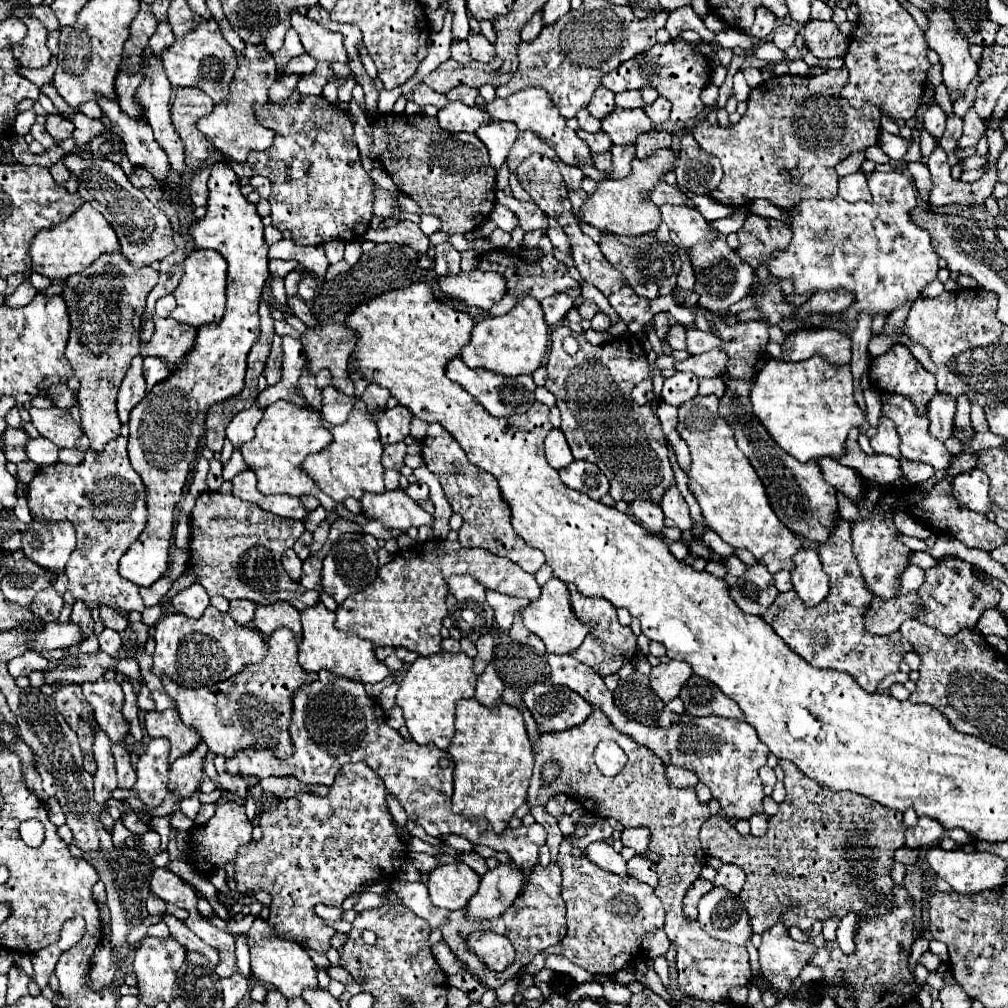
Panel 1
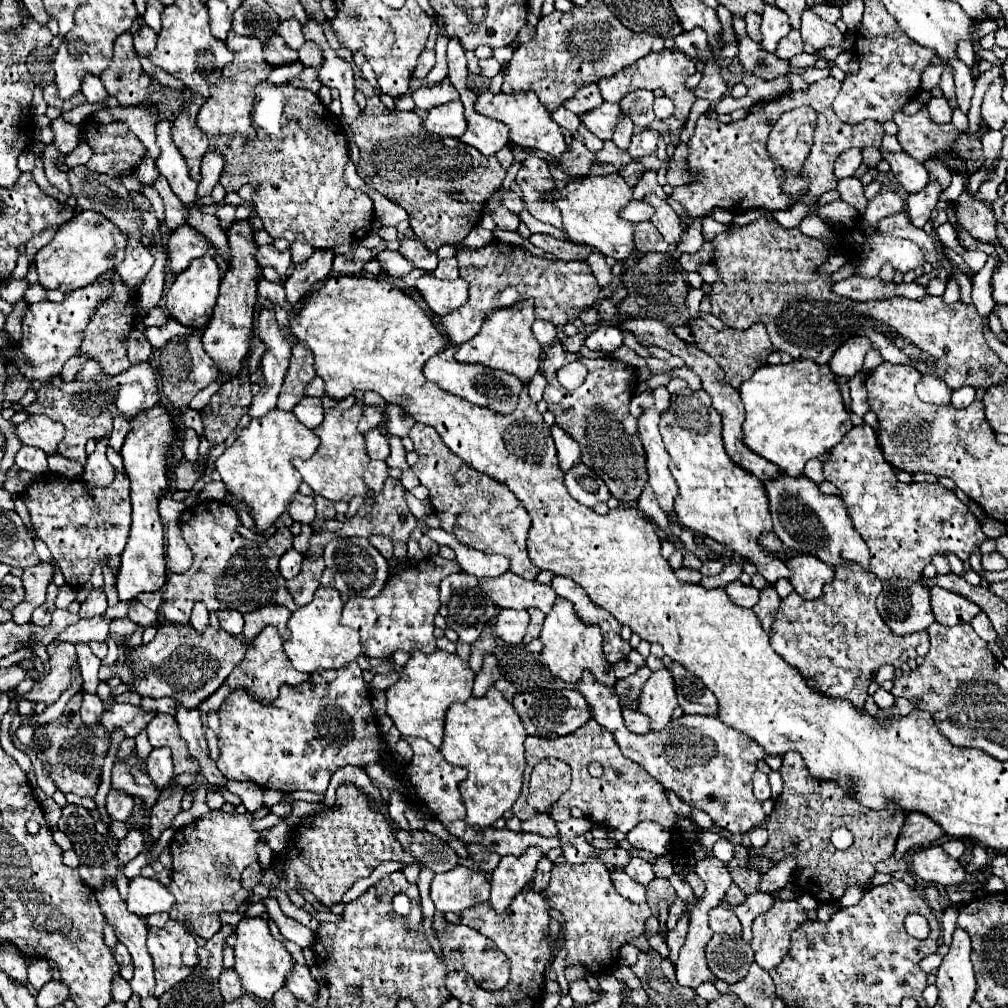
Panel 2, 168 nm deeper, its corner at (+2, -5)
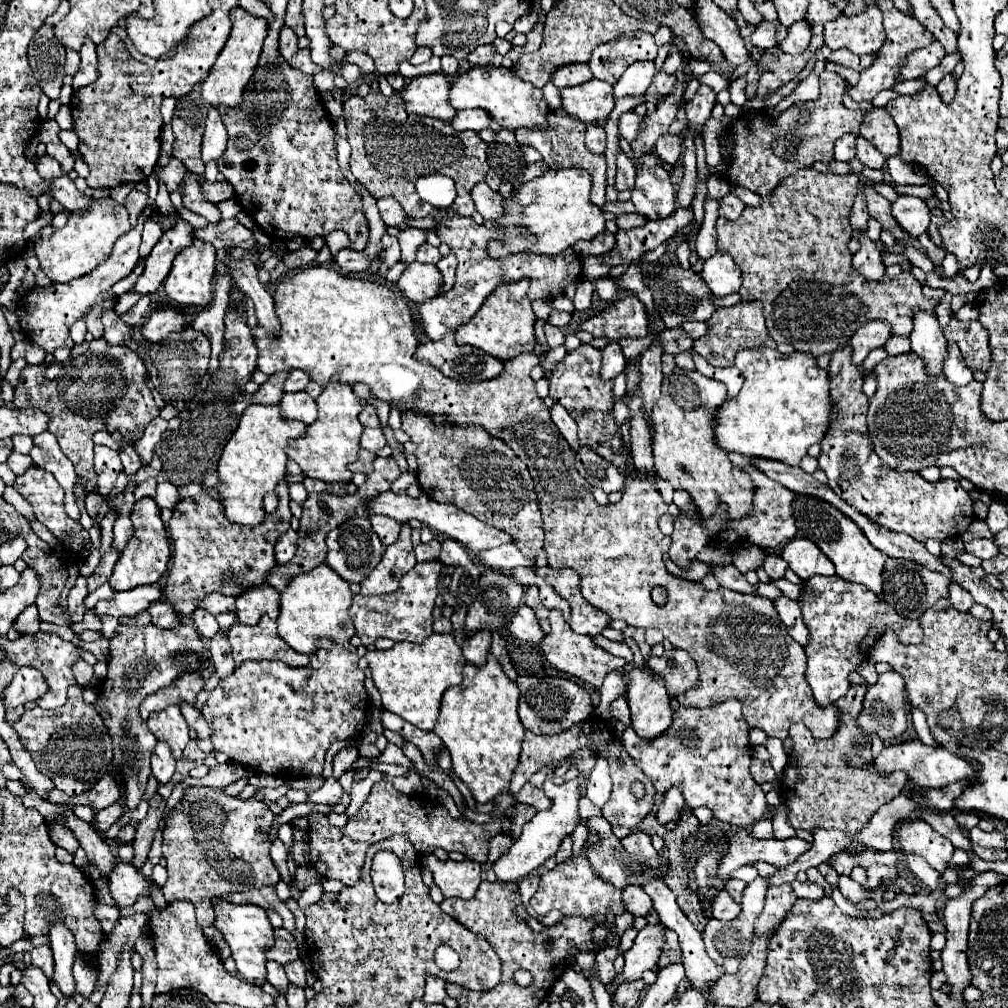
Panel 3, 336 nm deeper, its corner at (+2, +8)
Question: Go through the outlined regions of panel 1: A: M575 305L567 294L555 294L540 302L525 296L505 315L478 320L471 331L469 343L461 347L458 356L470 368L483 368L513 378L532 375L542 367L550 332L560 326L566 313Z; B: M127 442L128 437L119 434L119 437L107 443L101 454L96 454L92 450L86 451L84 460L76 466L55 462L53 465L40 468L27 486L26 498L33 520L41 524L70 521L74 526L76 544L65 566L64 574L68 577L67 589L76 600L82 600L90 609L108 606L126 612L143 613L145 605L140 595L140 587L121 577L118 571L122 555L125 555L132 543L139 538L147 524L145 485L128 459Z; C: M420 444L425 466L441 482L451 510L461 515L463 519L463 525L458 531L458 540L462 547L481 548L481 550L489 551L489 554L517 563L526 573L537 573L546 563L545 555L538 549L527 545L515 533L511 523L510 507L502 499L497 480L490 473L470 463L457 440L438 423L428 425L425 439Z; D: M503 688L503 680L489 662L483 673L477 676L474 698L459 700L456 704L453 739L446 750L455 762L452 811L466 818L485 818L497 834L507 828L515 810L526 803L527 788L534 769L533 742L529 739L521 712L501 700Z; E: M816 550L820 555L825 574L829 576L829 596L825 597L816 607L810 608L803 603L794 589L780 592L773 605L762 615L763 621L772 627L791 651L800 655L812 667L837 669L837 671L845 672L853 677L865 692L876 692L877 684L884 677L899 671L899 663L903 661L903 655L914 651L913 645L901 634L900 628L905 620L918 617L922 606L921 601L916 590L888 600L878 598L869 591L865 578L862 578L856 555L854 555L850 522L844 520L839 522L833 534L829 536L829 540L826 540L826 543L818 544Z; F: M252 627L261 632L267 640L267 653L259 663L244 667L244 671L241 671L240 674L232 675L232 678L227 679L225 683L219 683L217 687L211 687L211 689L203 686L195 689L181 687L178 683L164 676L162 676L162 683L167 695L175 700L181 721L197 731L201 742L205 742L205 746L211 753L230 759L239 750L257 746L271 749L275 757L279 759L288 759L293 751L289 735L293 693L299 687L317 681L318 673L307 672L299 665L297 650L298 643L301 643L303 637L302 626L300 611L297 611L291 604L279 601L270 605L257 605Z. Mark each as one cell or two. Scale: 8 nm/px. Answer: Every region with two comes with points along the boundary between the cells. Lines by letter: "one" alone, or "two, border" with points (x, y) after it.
A: two, border (540, 302), (544, 322), (551, 330)
B: one
C: one
D: two, border (474, 698), (487, 706), (500, 700)
E: two, border (876, 596), (865, 609), (863, 616), (864, 625), (871, 632), (881, 635), (899, 631)
F: two, border (266, 637), (278, 627), (285, 626), (292, 633), (297, 643)

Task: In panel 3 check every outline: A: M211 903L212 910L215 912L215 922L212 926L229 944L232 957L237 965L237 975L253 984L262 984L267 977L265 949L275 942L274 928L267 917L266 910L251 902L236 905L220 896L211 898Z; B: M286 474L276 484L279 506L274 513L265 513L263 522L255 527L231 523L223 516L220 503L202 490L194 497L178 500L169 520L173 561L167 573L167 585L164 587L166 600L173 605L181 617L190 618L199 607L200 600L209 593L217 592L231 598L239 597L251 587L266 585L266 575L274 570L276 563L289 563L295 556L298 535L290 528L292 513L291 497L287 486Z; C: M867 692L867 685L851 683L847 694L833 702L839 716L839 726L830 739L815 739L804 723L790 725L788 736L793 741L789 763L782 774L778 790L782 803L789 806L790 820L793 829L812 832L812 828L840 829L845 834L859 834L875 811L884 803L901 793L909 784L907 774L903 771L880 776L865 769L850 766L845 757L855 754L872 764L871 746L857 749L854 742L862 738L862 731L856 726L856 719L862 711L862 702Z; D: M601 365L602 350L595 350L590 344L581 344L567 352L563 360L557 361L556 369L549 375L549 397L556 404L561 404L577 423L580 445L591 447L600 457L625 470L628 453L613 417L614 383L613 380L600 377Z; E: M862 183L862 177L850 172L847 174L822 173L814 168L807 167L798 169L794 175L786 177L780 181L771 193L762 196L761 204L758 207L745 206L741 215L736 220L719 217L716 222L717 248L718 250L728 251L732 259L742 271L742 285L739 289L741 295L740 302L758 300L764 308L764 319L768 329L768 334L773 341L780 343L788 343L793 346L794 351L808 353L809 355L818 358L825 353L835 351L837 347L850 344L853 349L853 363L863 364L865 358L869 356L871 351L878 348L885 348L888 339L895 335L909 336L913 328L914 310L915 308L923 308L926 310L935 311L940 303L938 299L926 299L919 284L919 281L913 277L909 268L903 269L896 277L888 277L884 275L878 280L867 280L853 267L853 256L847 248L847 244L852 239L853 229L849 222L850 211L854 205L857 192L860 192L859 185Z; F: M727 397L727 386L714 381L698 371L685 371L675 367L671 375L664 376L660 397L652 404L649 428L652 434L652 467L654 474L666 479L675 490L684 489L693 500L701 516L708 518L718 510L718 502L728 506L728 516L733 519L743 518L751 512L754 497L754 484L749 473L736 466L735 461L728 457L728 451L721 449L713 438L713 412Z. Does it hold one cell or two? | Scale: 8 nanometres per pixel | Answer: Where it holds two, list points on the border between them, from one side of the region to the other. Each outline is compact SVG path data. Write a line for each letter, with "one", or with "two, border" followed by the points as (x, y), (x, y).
A: one
B: two, border (289, 528), (275, 540), (273, 554), (277, 562)
C: one
D: one
E: two, border (894, 333), (891, 330), (891, 326), (884, 319), (867, 320), (851, 335), (850, 343)
F: one

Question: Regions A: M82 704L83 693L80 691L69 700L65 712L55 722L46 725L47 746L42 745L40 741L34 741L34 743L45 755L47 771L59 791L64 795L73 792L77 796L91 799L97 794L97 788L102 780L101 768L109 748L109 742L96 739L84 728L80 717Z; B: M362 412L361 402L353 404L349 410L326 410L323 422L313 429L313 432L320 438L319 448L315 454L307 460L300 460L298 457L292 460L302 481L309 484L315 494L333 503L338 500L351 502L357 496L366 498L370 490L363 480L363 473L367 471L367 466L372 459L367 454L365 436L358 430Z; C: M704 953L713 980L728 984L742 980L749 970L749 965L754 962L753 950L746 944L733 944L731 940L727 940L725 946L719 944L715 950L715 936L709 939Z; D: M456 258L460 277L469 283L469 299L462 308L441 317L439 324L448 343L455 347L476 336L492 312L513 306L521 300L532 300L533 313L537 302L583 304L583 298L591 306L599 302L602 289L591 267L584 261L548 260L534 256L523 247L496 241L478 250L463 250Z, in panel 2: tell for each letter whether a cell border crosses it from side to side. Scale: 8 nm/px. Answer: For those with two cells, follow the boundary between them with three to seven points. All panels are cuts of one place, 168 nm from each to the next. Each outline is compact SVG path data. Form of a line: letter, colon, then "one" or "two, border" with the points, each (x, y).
A: one
B: one
C: one
D: one

